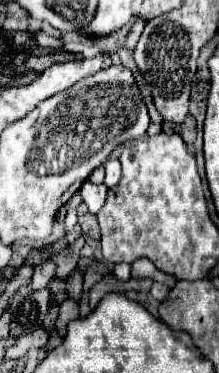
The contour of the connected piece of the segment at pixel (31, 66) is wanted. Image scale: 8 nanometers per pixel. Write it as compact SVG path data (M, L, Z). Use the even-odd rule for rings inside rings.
M46 54L46 56L28 56L26 68L40 74L50 68L54 62L64 62L64 54Z

